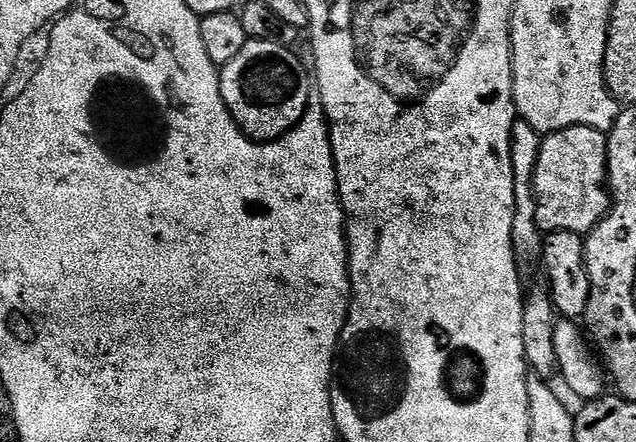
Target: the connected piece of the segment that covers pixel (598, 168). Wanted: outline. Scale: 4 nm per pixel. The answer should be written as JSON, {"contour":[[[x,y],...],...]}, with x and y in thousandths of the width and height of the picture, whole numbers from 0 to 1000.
{"contour":[[[899,285],[890,290],[884,299],[863,301],[854,314],[852,330],[849,335],[849,348],[846,351],[846,367],[843,371],[843,385],[840,387],[840,452],[846,466],[843,471],[843,498],[847,518],[854,527],[863,529],[868,525],[906,525],[910,529],[926,529],[945,498],[950,495],[954,480],[962,468],[962,443],[956,432],[956,351],[954,351],[956,308],[954,301],[937,294],[936,290],[926,290],[925,285]]]}

